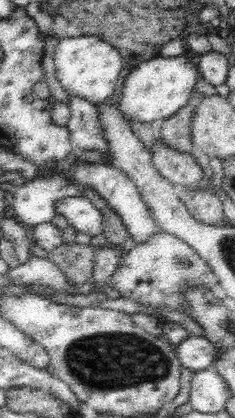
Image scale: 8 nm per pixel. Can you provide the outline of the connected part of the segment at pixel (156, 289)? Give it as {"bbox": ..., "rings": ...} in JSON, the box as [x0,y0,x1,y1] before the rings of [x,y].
{"bbox":[103,225,218,311],"rings":[[[157,225],[157,231],[147,239],[136,243],[135,247],[121,255],[115,273],[103,285],[103,289],[113,286],[119,291],[119,297],[128,297],[141,305],[151,307],[169,307],[175,311],[184,311],[186,306],[184,287],[205,286],[217,289],[218,279],[204,259],[194,252],[188,243],[178,237],[165,233]]]}

